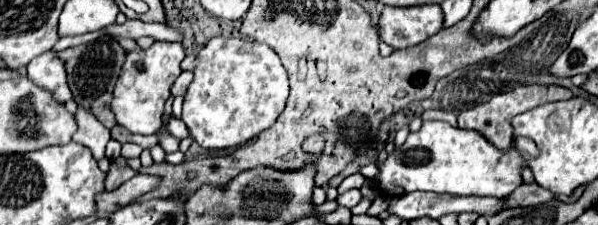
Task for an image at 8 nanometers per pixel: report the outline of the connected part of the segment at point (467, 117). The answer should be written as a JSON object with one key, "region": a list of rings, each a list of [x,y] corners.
{"region":[[[519,86],[511,92],[505,92],[505,94],[497,94],[493,96],[489,102],[485,104],[479,104],[479,106],[473,106],[471,110],[465,110],[459,114],[459,128],[463,130],[475,130],[479,132],[483,138],[487,138],[487,142],[491,142],[497,150],[501,152],[507,152],[509,144],[511,144],[511,118],[521,114],[521,112],[527,112],[527,110],[533,110],[541,104],[547,104],[547,102],[557,102],[557,100],[569,100],[573,98],[573,92],[567,90],[567,88],[561,88],[561,86]]]}

